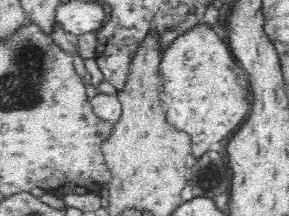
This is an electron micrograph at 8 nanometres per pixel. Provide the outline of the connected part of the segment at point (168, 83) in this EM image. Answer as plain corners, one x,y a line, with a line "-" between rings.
198,24
175,38
171,46
161,56
158,73
163,78
163,102
165,102
165,114
167,120
181,132
189,134
193,138
193,156
199,158
205,152
211,150
213,144
219,144
227,140
237,128
243,124
243,120
249,114
249,82
247,74
235,64
229,48
221,42
219,35
206,24

